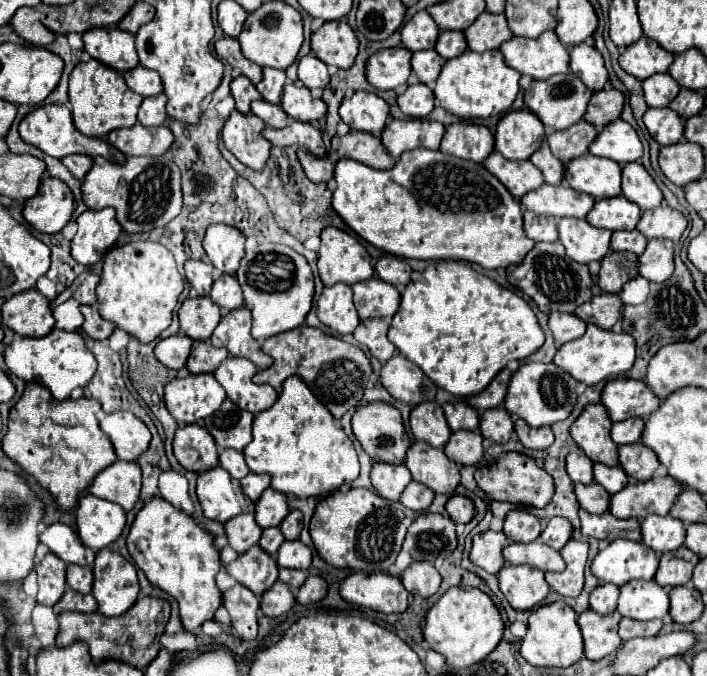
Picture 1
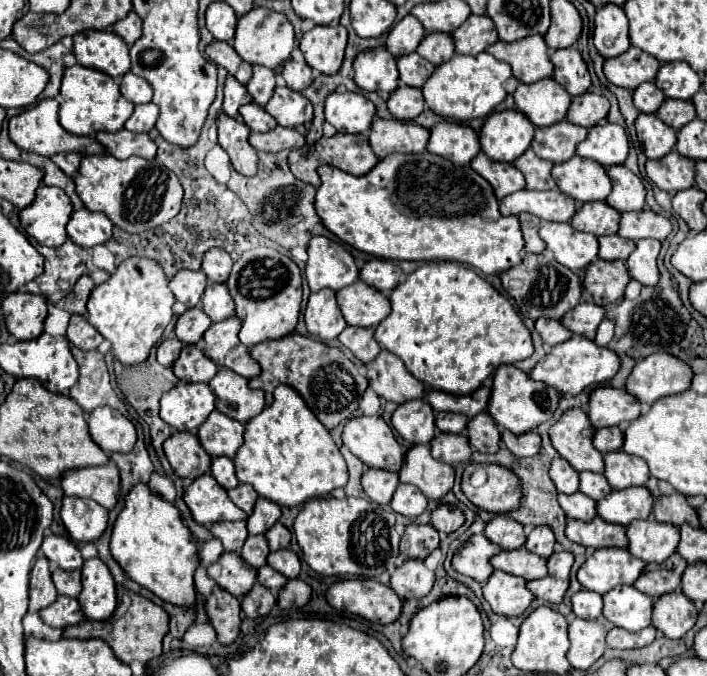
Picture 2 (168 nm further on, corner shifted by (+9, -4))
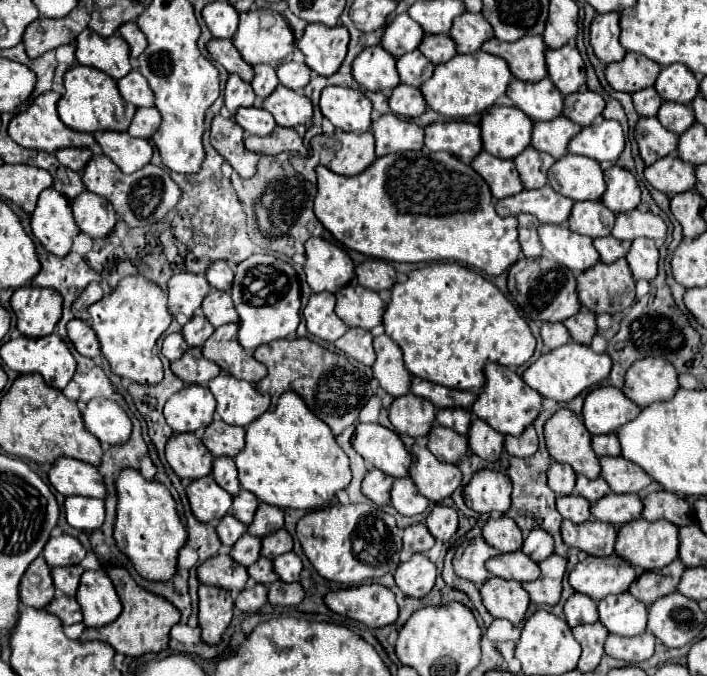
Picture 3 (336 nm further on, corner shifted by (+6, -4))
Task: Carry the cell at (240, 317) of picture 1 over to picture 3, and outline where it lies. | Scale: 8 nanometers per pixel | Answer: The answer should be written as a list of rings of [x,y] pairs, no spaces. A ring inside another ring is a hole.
[[[237,324],[219,326],[211,334],[211,338],[203,344],[203,356],[215,362],[221,370],[229,372],[231,376],[257,384],[261,378],[267,376],[267,370],[265,366],[261,366],[261,362],[249,356],[245,348],[239,346],[237,332],[239,332]]]

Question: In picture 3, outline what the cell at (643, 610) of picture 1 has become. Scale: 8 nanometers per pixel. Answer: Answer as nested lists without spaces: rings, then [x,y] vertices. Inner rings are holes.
[[[629,592],[605,596],[599,602],[599,622],[605,624],[611,634],[637,636],[645,632],[647,606]]]

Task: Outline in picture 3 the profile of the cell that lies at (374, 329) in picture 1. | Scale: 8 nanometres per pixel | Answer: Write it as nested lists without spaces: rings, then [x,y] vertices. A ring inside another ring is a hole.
[[[349,328],[349,330],[335,342],[335,346],[337,346],[343,354],[355,358],[357,362],[361,362],[361,364],[365,364],[365,366],[371,366],[371,364],[375,362],[375,352],[373,352],[371,342],[373,342],[373,336],[371,336],[369,330]]]

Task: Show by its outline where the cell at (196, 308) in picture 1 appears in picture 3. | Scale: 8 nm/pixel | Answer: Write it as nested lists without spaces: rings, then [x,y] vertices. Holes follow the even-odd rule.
[[[195,314],[185,326],[183,326],[183,330],[181,330],[181,334],[183,334],[183,338],[185,338],[185,342],[189,344],[189,346],[203,346],[205,344],[205,340],[213,334],[213,326],[211,326],[211,322],[203,316],[203,314]]]

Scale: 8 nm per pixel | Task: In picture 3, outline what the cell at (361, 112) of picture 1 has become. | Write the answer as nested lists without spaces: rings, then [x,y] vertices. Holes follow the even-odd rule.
[[[327,86],[321,94],[321,112],[345,132],[367,132],[371,128],[371,100],[353,88]]]

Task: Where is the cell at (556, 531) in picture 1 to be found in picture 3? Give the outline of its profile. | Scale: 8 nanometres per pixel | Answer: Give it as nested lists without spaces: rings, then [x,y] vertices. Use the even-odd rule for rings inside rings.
[[[533,530],[525,542],[523,542],[523,552],[533,558],[535,562],[543,562],[553,554],[553,538],[545,530]]]

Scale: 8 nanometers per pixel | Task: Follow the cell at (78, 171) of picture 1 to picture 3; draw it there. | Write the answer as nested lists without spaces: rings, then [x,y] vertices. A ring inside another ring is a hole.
[[[63,148],[63,150],[57,150],[55,156],[63,166],[79,172],[79,170],[83,170],[83,166],[89,162],[89,158],[93,154],[89,148]]]

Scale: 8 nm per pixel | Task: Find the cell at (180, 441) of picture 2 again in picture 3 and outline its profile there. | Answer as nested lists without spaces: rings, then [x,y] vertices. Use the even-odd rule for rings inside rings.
[[[175,434],[165,446],[165,458],[181,480],[197,480],[211,474],[213,456],[195,434]]]

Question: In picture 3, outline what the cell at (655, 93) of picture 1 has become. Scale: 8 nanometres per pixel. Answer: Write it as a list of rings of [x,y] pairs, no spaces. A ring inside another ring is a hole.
[[[653,86],[633,94],[633,104],[635,104],[635,110],[639,112],[639,116],[657,116],[661,102],[663,100],[657,94],[657,90],[653,90]]]

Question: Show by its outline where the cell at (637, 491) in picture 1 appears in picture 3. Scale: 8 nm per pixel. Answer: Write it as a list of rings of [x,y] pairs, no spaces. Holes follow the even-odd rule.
[[[607,494],[591,506],[591,514],[613,526],[623,526],[631,520],[639,520],[643,512],[643,502],[637,494]]]

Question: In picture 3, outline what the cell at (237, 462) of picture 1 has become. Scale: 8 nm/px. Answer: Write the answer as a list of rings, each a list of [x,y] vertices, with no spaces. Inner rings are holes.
[[[219,456],[219,458],[215,458],[211,476],[213,476],[215,482],[217,482],[223,490],[227,490],[231,496],[235,496],[235,494],[239,492],[239,488],[241,488],[241,486],[239,486],[239,478],[237,478],[235,462],[233,462],[233,458],[229,458],[229,456]]]

